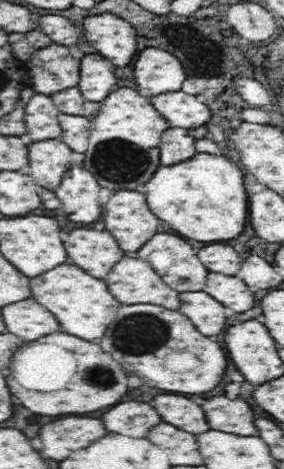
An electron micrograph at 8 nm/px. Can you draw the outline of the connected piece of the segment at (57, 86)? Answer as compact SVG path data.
M51 44L43 50L35 50L29 58L27 72L31 76L31 88L45 96L55 96L63 90L77 88L81 82L81 60L75 60L67 46Z

